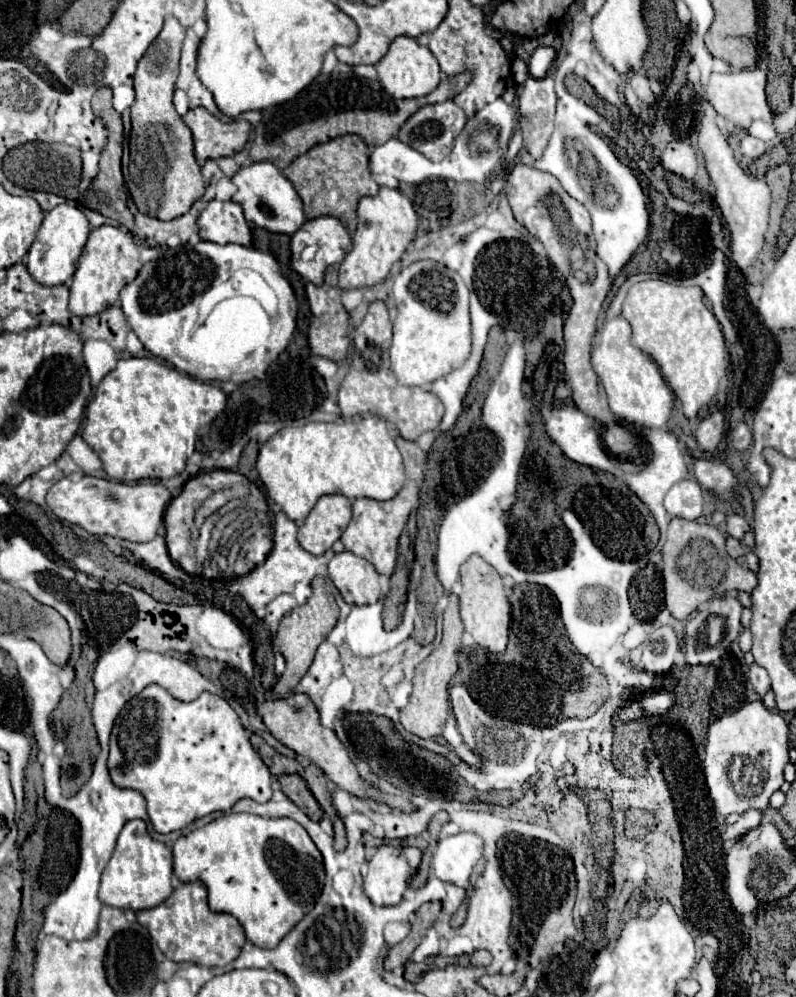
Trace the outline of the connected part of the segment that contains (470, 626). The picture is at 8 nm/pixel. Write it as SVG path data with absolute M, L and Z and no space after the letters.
M471 556L461 566L461 620L465 630L473 636L475 644L487 648L489 652L503 652L509 638L509 620L511 620L511 604L507 600L501 576L493 566L489 566L481 556Z

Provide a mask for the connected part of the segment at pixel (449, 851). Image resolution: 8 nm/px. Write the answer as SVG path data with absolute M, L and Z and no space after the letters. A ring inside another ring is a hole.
M461 832L439 840L433 852L435 876L443 882L451 882L467 888L469 876L477 860L483 856L483 840L477 834Z

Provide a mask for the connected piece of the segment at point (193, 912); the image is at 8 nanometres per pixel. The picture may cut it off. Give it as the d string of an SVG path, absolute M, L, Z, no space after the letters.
M187 882L155 908L139 910L137 922L145 926L159 950L173 962L195 962L199 966L225 966L237 958L245 944L243 926L231 914L213 912L207 906L207 888L203 882Z

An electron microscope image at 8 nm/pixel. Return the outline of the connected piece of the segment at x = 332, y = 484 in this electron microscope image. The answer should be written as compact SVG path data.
M379 416L283 428L259 450L257 472L267 486L267 496L295 522L305 520L315 502L325 494L389 500L405 482L401 454L389 436L387 422Z

